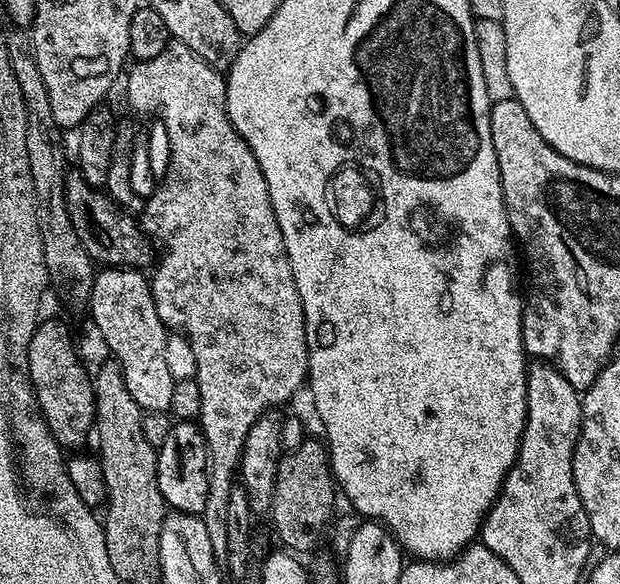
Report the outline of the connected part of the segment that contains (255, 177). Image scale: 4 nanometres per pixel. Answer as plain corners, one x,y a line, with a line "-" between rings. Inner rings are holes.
172,41
160,53
160,57
144,59
133,64
135,67
129,68
126,79
126,95
130,98
130,103
138,111
155,111
157,122
164,125
168,133
168,144
171,146
170,164
167,165
165,175
161,176
158,192
154,196
145,200
140,216
142,230
150,236
151,240
159,248
166,252
161,252
156,266
153,268
154,275
150,279
150,292
154,295
156,313
160,313
160,321
171,332
179,331
186,335
190,342
190,351
194,354
193,378
197,379
200,385
200,426
206,438
206,448
210,454
210,480
208,481
208,505
204,505
202,515
208,527
209,540
212,541
212,551
215,559
219,563
224,563
227,559
229,541
229,519
228,507
229,499
232,497
232,489
236,484
236,472
238,461
242,458
242,446
244,437
248,437
248,429
256,425
256,421
267,413
273,412
273,407
278,407
281,403
286,403
298,390
303,390
308,379
310,366
308,365
308,353
306,352
306,322
304,321
304,309
300,301
300,293
296,289
296,281
292,277
292,265
288,261
288,253
284,245
284,237
280,233
280,225
276,221
276,213
270,204
270,194
268,185
264,181
264,173
252,153
252,149
240,137
240,133
232,125
232,121
226,112
226,80
223,72
219,68
208,65
188,45

